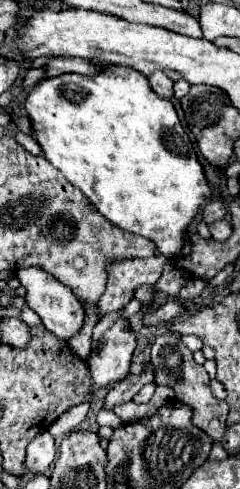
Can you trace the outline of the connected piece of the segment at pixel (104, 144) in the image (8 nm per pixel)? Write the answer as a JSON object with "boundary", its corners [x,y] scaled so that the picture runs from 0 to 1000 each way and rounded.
{"boundary":[[[458,135],[400,155],[258,151],[192,160],[108,200],[108,225],[133,245],[142,282],[175,299],[183,319],[400,421],[425,442],[525,474],[625,487],[658,515],[700,532],[750,524],[783,462],[825,429],[883,409],[892,384],[750,254],[725,213],[667,200],[625,180],[600,151],[525,135]]]}

